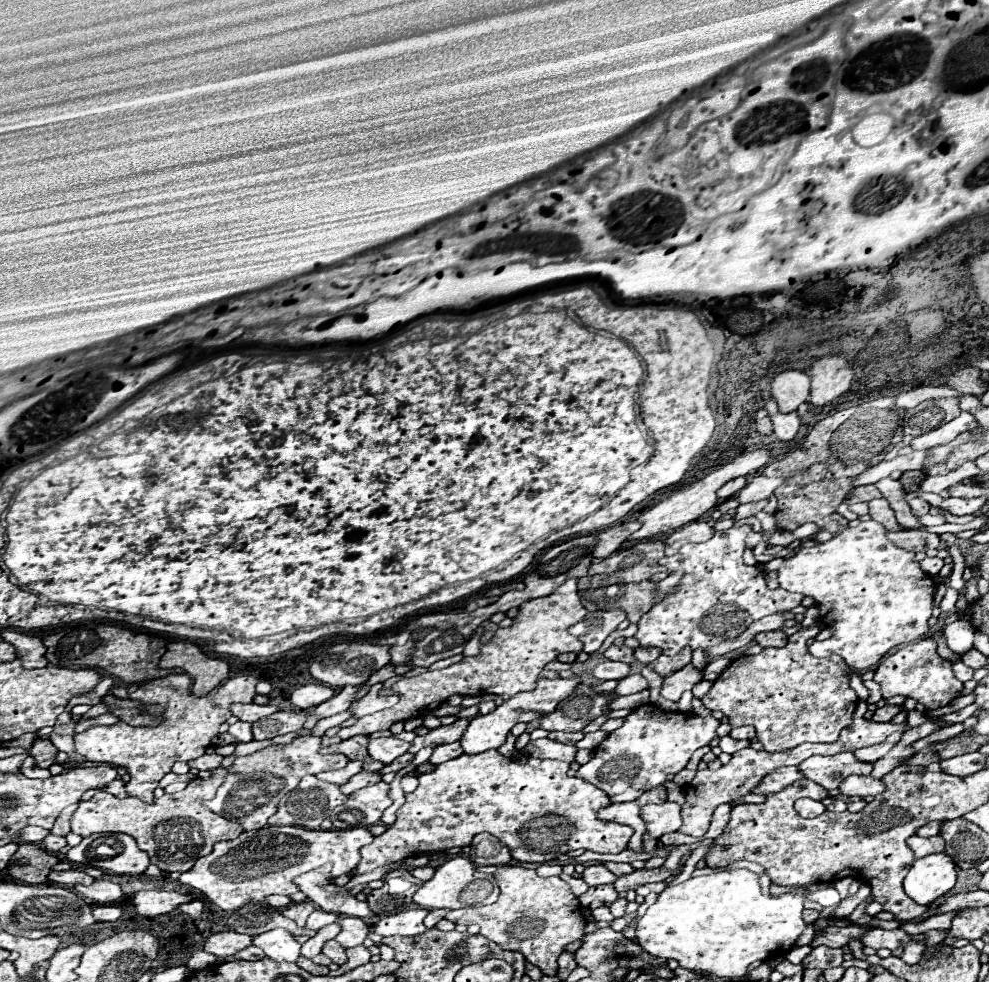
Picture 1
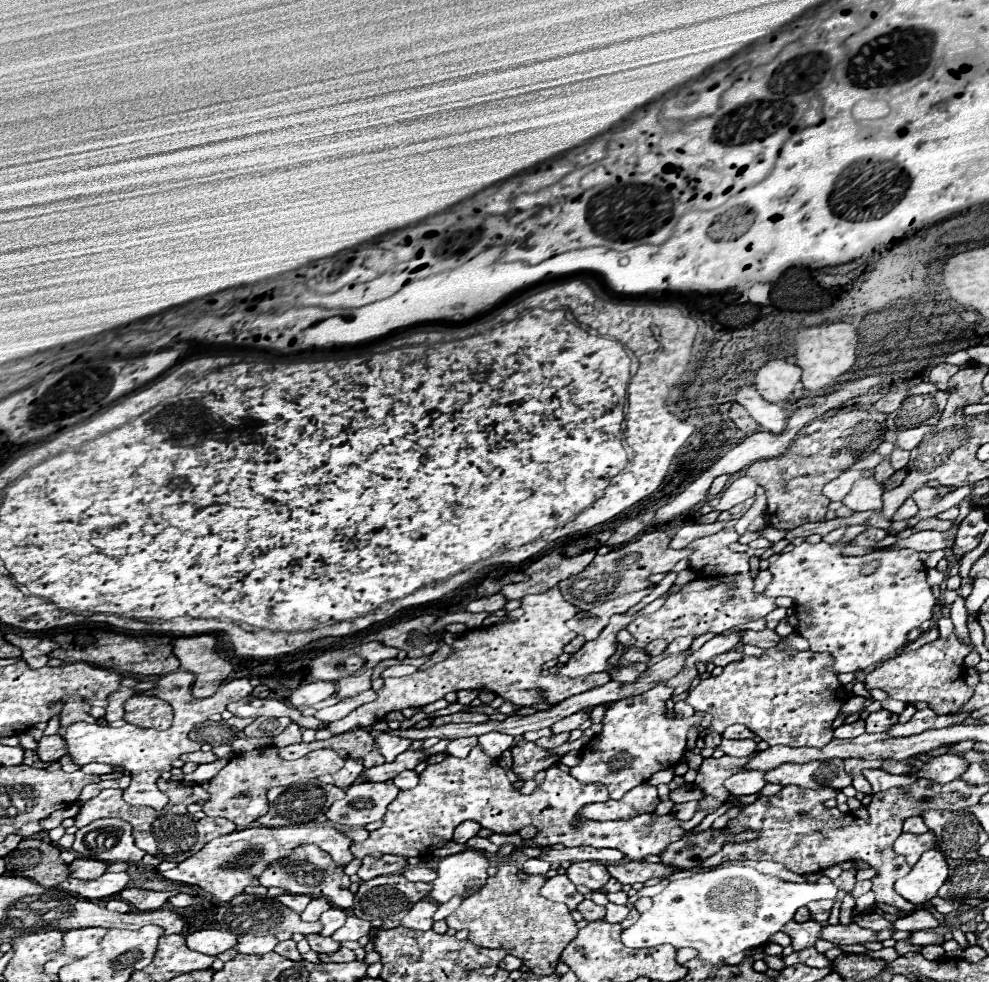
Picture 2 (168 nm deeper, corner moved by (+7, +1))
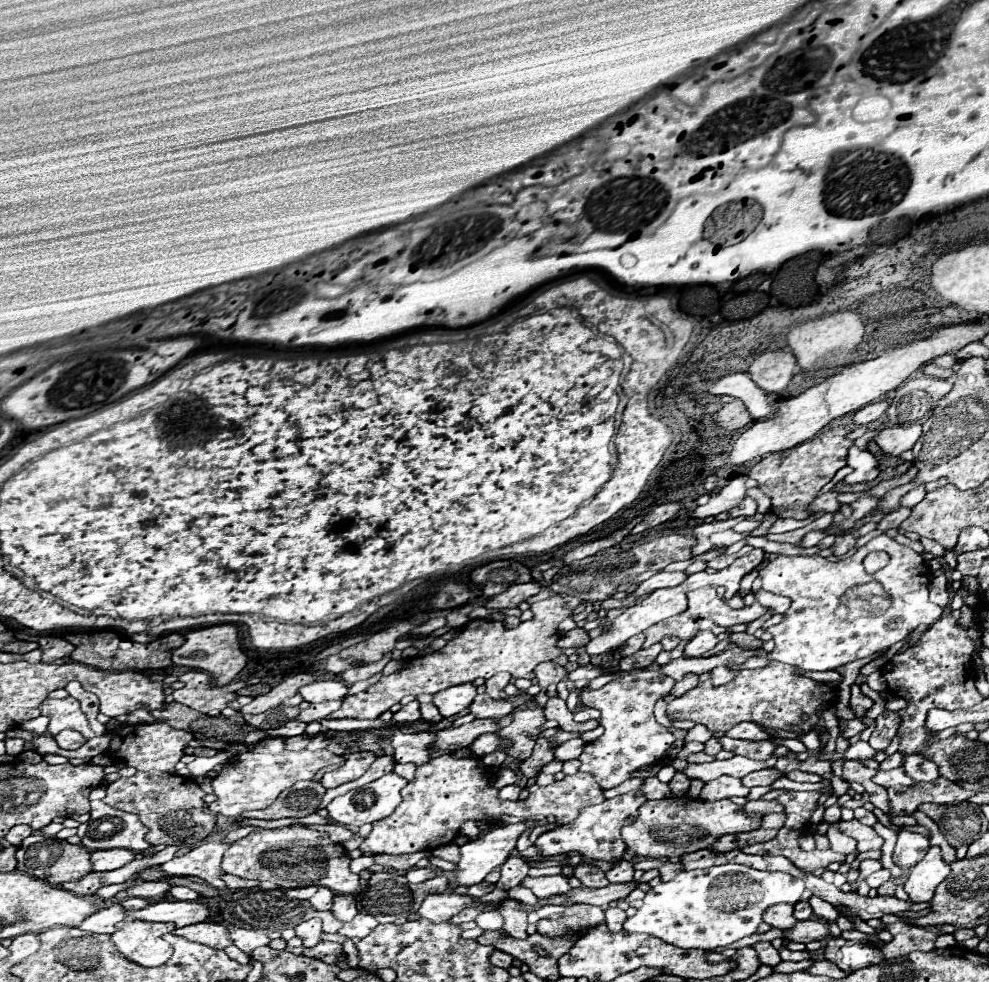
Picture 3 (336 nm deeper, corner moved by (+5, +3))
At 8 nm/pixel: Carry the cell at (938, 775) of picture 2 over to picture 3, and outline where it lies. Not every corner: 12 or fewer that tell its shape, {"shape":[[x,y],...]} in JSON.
{"shape":[[918,754],[904,756],[902,768],[914,782],[936,780],[938,766]]}

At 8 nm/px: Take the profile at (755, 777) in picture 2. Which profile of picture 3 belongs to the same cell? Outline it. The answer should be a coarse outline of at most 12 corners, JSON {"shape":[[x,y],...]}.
{"shape":[[722,776],[706,782],[700,798],[722,800],[746,796],[750,788],[738,778]]}

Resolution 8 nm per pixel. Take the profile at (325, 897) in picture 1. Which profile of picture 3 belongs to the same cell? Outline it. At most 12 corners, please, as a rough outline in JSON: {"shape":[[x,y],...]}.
{"shape":[[294,824],[254,830],[224,854],[238,878],[354,894],[342,844]]}

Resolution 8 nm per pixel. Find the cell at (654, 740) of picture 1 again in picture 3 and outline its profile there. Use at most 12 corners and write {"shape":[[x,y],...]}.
{"shape":[[656,668],[624,674],[584,706],[604,734],[584,746],[580,772],[608,790],[658,764],[674,734],[654,704],[674,680]]}

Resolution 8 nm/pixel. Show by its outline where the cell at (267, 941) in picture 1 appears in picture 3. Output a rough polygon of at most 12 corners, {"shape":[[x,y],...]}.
{"shape":[[238,928],[230,940],[248,956],[254,948],[266,946],[270,938],[262,930]]}

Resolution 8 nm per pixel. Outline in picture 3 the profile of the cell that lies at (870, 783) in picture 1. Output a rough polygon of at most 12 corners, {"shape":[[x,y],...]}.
{"shape":[[902,768],[888,772],[878,770],[874,784],[890,788],[894,784],[910,786]]}

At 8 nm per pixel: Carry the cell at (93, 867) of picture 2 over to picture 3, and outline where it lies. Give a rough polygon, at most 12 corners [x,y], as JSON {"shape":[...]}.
{"shape":[[122,848],[92,854],[94,870],[116,870],[130,864],[136,854]]}

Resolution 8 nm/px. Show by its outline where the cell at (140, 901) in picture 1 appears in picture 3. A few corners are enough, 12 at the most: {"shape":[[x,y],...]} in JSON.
{"shape":[[138,882],[116,896],[118,902],[140,896],[156,898],[170,890],[168,882]]}

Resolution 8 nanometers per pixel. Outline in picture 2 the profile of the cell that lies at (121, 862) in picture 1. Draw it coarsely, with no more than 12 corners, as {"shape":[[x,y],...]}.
{"shape":[[96,820],[76,832],[72,852],[136,864],[132,826]]}

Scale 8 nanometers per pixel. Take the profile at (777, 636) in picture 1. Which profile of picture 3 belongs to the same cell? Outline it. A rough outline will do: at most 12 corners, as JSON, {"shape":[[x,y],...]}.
{"shape":[[746,632],[730,634],[740,648],[760,648],[762,640]]}

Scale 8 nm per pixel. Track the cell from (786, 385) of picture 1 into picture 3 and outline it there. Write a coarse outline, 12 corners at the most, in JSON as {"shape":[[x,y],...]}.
{"shape":[[792,352],[760,354],[752,380],[766,392],[780,392],[796,374]]}

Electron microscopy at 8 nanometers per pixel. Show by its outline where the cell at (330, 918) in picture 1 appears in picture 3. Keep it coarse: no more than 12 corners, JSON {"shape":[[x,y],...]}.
{"shape":[[318,888],[310,898],[314,910],[332,908],[332,890]]}

